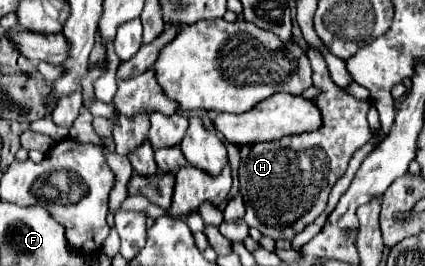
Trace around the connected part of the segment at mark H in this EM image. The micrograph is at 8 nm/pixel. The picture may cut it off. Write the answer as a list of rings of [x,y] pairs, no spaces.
[[[317,50],[307,52],[313,66],[313,84],[323,90],[313,102],[323,112],[323,126],[311,134],[287,136],[273,142],[259,142],[243,148],[239,182],[245,200],[245,216],[249,228],[257,228],[273,240],[293,238],[311,224],[327,206],[327,196],[333,184],[345,174],[353,152],[371,140],[367,112],[369,100],[357,100],[339,88],[327,70],[323,56]]]

